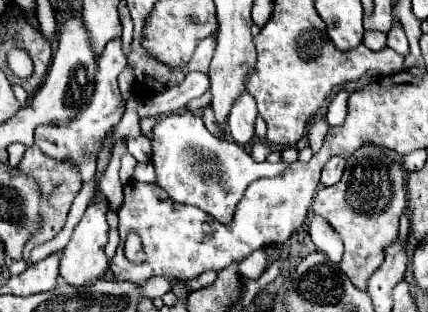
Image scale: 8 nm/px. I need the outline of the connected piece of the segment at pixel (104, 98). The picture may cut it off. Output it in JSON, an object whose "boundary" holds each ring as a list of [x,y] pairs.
{"boundary":[[[114,38],[114,42],[108,42],[102,58],[98,58],[96,64],[98,64],[96,90],[94,90],[94,98],[92,98],[90,106],[86,110],[82,110],[82,114],[78,114],[68,124],[38,126],[38,130],[34,130],[34,144],[50,158],[58,158],[58,160],[72,158],[82,174],[82,182],[90,182],[94,178],[96,158],[98,158],[98,152],[102,148],[104,136],[112,126],[116,126],[120,122],[120,118],[124,114],[124,100],[122,100],[120,90],[118,90],[118,74],[126,66],[126,56],[122,52],[122,38]]]}

